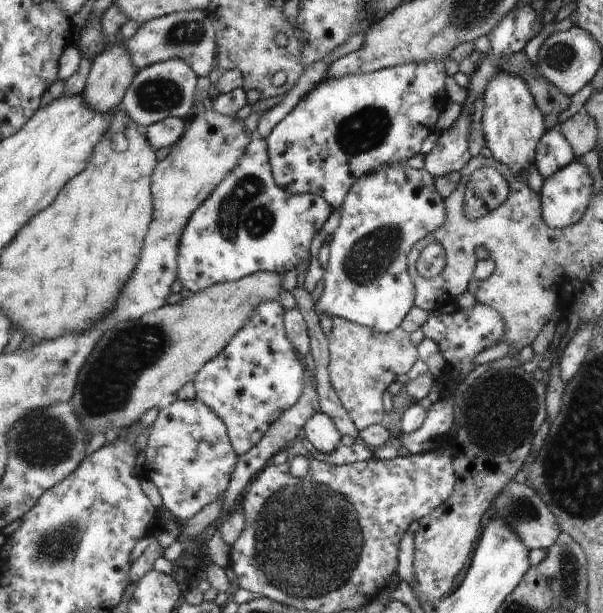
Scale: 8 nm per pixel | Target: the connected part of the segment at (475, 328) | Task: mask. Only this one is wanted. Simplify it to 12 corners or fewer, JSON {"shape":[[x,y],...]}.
{"shape":[[500,311],[430,314],[421,329],[446,361],[468,360],[505,336]]}

